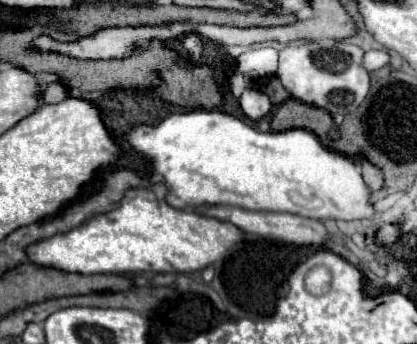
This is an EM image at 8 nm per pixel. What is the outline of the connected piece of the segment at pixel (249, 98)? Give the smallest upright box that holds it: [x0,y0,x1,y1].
[240,90,272,120]

